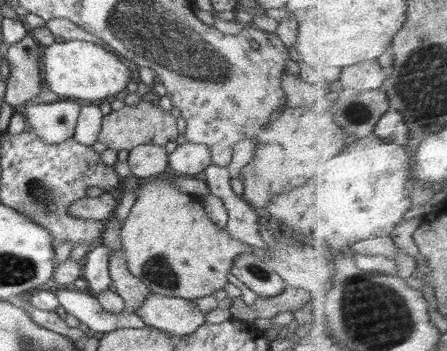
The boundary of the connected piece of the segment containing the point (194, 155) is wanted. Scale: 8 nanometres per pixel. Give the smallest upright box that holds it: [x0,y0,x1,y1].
[168,141,212,177]

